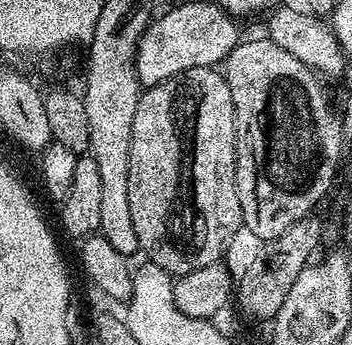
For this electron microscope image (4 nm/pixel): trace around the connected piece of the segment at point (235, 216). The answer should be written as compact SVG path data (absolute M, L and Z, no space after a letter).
M210 66L189 68L177 76L169 76L156 86L146 87L139 95L137 112L133 112L133 136L129 140L129 212L133 216L133 229L137 231L139 249L146 261L157 264L163 271L172 276L197 272L197 268L205 268L209 264L220 261L223 253L231 246L231 241L244 229L243 217L245 207L239 199L239 186L235 183L235 109L233 96L229 92L227 79L218 69Z

